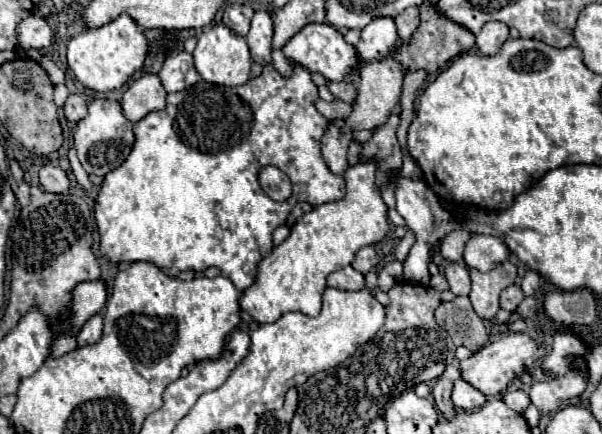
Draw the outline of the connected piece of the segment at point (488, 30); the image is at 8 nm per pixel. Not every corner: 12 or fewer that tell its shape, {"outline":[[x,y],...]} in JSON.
{"outline":[[489,21],[477,35],[483,55],[495,55],[509,39],[509,27]]}

